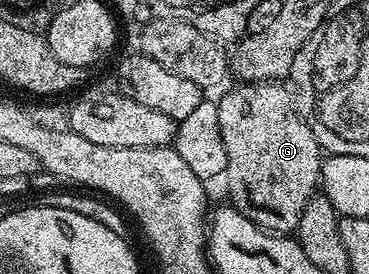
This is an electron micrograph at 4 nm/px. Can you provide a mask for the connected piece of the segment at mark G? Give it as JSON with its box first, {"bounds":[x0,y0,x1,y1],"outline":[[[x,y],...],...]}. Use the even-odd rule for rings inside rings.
{"bounds":[216,81,323,236],"outline":[[[245,81],[242,87],[216,100],[219,133],[223,133],[223,149],[227,149],[225,175],[229,179],[232,206],[266,233],[288,236],[296,232],[307,201],[319,187],[323,148],[315,133],[297,110],[294,92],[281,81]]]}

